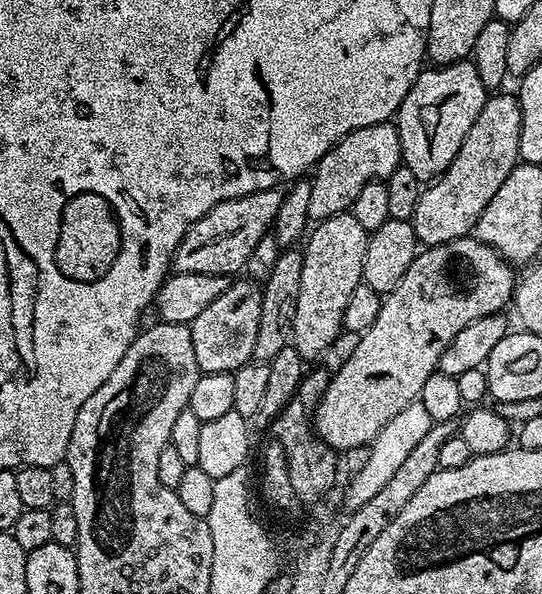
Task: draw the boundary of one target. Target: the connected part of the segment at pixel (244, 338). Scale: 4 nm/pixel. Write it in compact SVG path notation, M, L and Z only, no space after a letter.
M247 277L240 278L229 282L226 293L222 293L222 297L217 297L211 305L206 305L206 309L202 309L202 313L198 313L190 324L194 358L203 374L233 372L253 362L258 320L262 317L262 287L259 282Z

